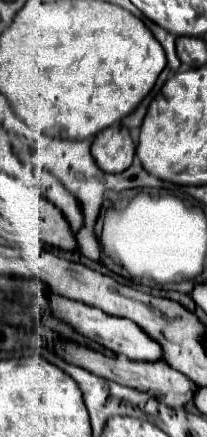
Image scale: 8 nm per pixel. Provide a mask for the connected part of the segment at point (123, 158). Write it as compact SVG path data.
M112 124L98 132L92 140L92 156L104 172L122 172L132 164L134 142L126 126Z

